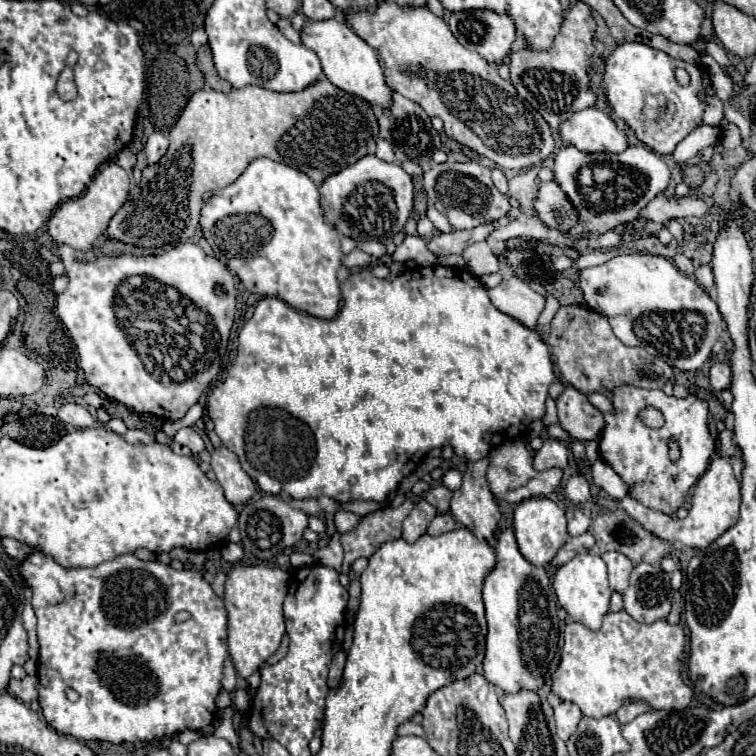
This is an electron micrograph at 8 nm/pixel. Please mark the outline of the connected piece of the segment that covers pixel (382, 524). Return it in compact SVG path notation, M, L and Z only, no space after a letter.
M405 498L401 506L397 508L387 506L383 510L371 512L365 518L361 518L355 530L341 534L341 546L345 550L341 572L349 574L349 568L357 558L361 556L369 558L373 552L381 548L381 544L401 538L401 524L411 510L413 510L413 500Z

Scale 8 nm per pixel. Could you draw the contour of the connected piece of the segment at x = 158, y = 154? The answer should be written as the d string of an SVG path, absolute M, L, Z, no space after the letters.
M153 132L149 138L147 138L147 144L145 144L145 156L147 156L147 164L157 164L165 152L167 152L167 146L169 146L169 140L163 132Z

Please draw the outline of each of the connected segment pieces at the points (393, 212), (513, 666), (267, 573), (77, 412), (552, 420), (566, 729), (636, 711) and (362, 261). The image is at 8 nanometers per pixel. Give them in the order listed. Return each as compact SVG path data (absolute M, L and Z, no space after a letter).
M371 154L327 178L319 192L327 222L331 222L331 226L335 226L341 234L363 244L365 240L383 242L403 232L403 226L413 212L415 186L413 178L397 162L385 162Z
M511 528L499 534L497 566L485 578L483 602L489 626L483 658L485 678L501 688L503 694L515 694L519 690L539 690L543 686L549 664L557 654L557 596L549 584L545 568L533 566L523 558Z
M235 566L225 582L225 608L229 612L227 646L235 670L241 678L257 672L281 644L285 634L283 600L287 596L289 574L271 566Z
M65 402L65 404L59 408L59 418L61 418L65 424L77 426L77 428L87 428L87 426L93 426L93 424L95 424L95 420L93 420L93 416L89 414L89 410L87 410L83 404L77 404L77 402Z
M547 398L547 414L543 416L543 426L551 426L551 424L557 424L557 408L555 408L555 400L553 398Z
M554 694L548 696L548 702L554 710L554 719L557 722L557 734L561 740L567 740L573 732L575 726L579 724L579 718L583 716L579 706L573 702L560 701Z
M631 702L631 704L621 706L615 716L617 716L617 720L619 720L621 724L627 724L627 722L631 722L633 718L637 718L639 714L647 712L647 710L651 710L651 708L649 708L645 702Z
M355 248L351 254L347 254L345 256L345 260L343 260L343 264L347 266L347 268L361 268L361 266L369 266L369 264L373 264L377 258L373 258L373 256L369 256L369 254L365 254L363 250L359 250L359 248Z

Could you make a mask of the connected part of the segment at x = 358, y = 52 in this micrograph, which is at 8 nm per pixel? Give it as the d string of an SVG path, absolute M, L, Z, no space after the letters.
M329 18L319 22L305 22L301 28L301 42L319 56L323 74L335 86L347 90L349 94L359 94L365 102L371 102L371 106L379 108L389 106L391 88L383 78L383 68L377 60L375 50L371 50L371 46L367 46L343 20Z

